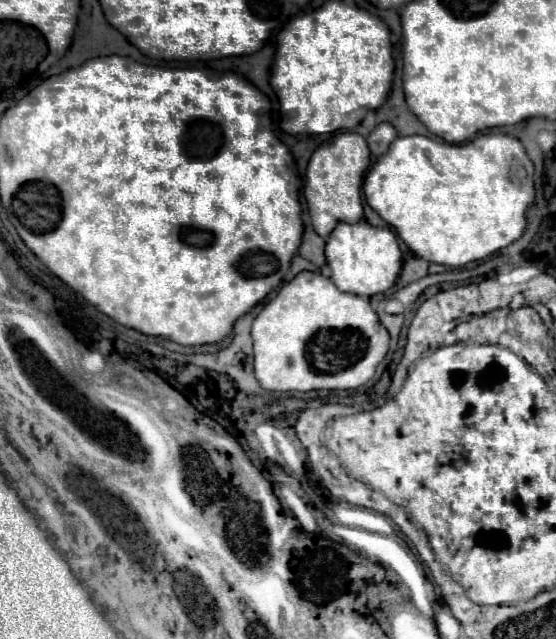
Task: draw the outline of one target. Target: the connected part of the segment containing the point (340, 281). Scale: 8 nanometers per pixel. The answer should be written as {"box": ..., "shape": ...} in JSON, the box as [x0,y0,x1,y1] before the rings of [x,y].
{"box":[325,220,401,296],"shape":[[[361,220],[357,224],[339,222],[327,238],[325,246],[327,264],[331,268],[331,280],[341,292],[357,296],[373,296],[389,290],[401,272],[401,250],[391,228],[371,226]]]}

